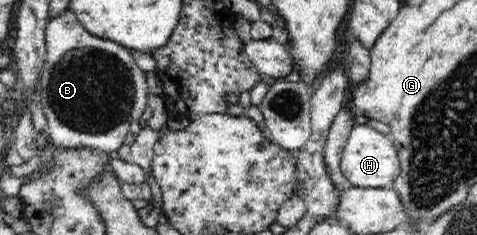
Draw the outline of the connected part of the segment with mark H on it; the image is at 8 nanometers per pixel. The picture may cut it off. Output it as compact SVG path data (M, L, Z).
M363 124L355 125L351 129L341 157L341 170L353 187L386 188L392 186L401 172L397 147L390 136L373 127Z

